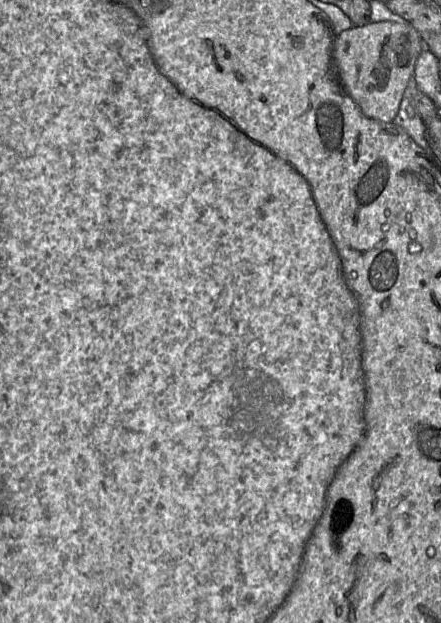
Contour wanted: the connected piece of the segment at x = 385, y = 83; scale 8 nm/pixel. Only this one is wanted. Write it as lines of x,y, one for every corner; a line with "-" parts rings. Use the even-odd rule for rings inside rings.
409,21
370,22
335,36
334,67
341,86
365,116
391,123
414,76
417,58
425,48
420,33

